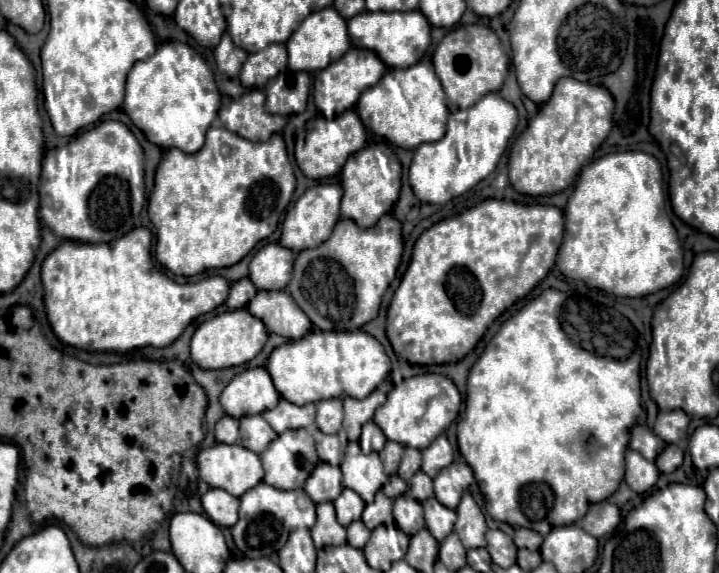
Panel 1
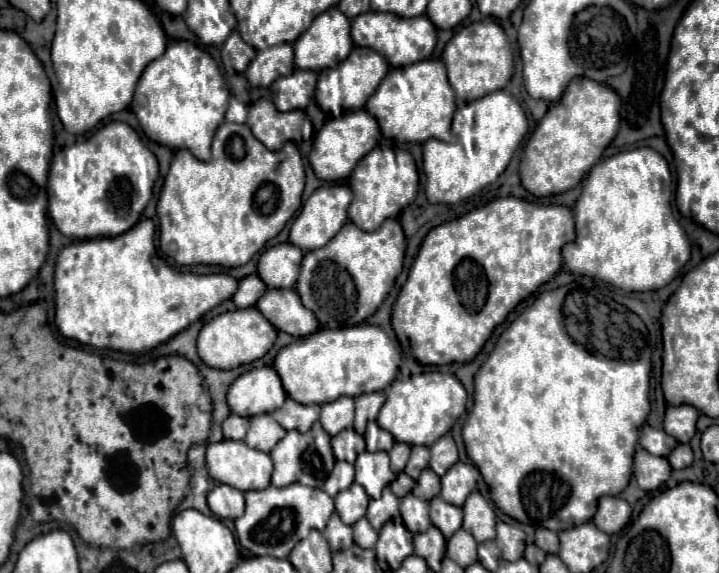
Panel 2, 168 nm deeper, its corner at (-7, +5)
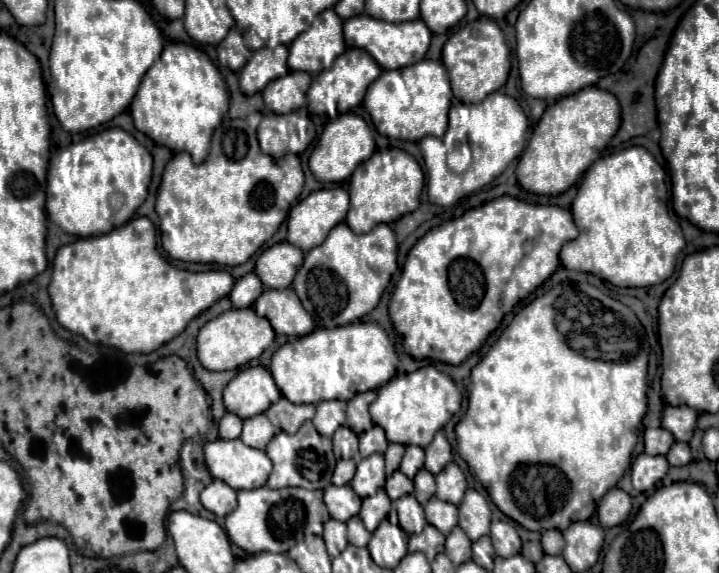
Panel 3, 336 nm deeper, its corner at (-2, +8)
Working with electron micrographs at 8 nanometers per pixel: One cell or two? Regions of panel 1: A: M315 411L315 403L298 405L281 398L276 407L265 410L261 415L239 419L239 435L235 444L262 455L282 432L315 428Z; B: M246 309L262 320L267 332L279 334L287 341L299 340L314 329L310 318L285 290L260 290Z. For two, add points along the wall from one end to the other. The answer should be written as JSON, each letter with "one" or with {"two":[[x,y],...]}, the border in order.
{"A":{"two":[[260,415],[269,425],[279,434]]},"B":"one"}

